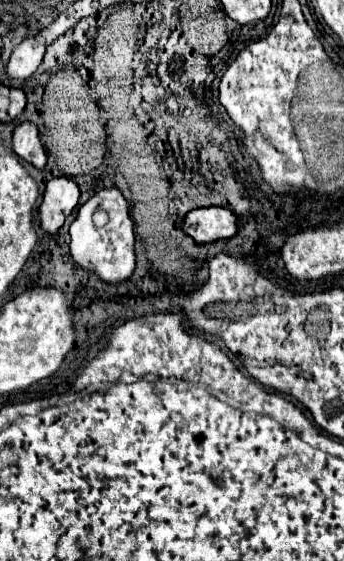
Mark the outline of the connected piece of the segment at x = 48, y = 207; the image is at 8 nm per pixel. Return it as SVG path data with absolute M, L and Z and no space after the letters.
M53 177L43 193L39 207L41 227L45 233L57 233L65 217L77 207L79 185L69 177Z

